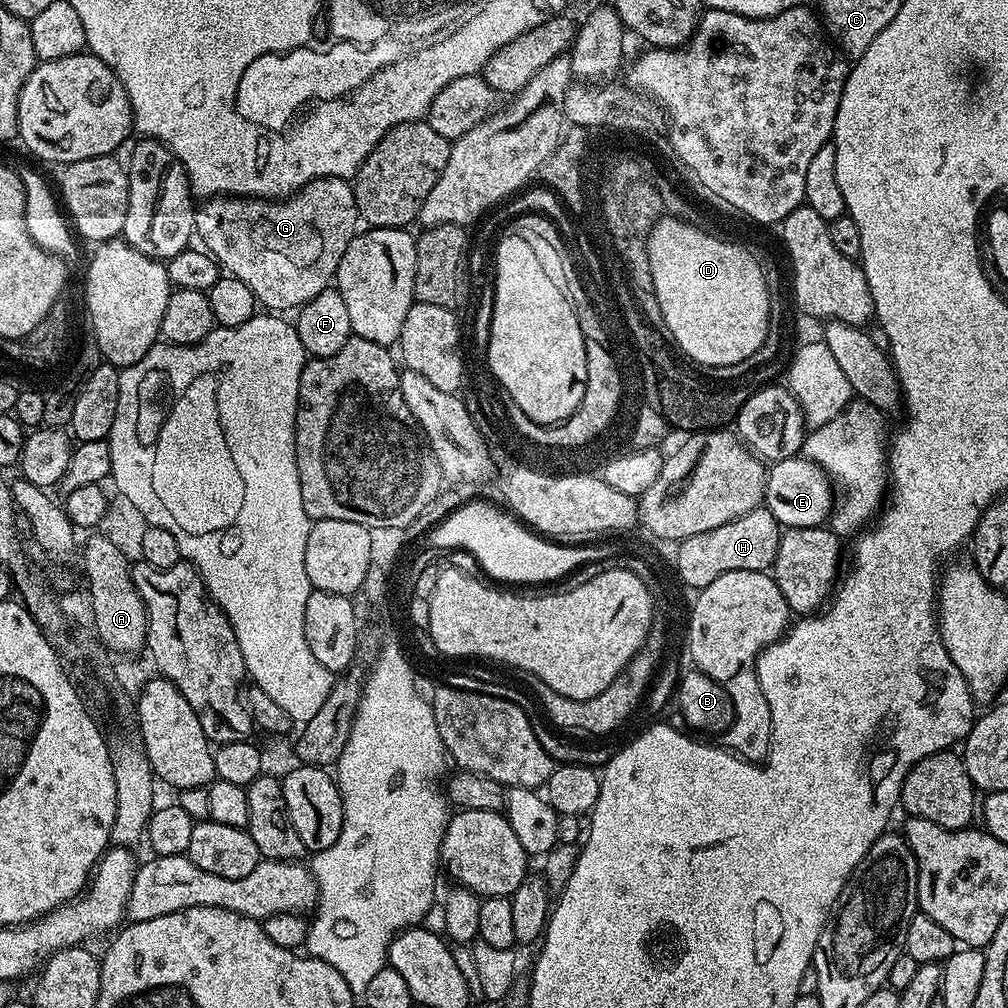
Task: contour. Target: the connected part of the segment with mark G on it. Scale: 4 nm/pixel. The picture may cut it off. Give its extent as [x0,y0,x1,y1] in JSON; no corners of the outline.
[195,176,360,314]

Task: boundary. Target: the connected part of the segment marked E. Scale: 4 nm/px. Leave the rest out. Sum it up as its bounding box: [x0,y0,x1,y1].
[764,454,834,529]

